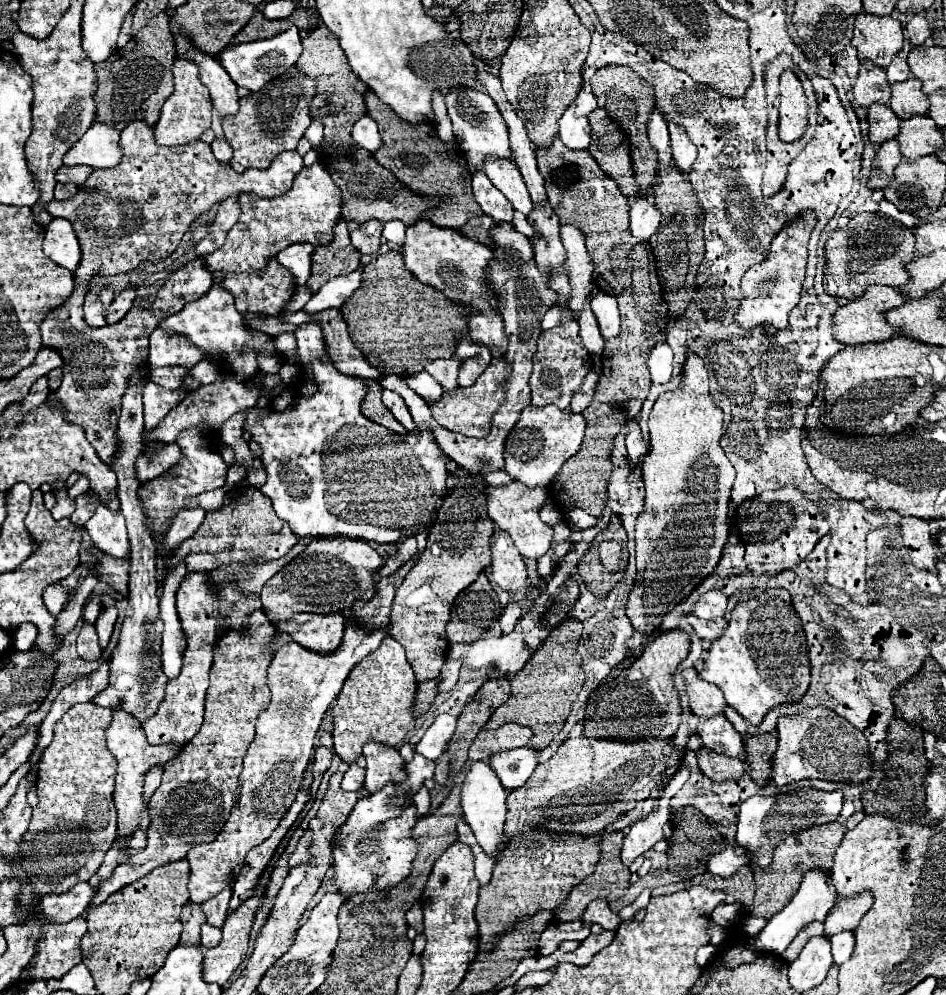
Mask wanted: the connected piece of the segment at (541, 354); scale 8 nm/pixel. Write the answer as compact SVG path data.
M571 319L561 321L561 325L543 331L537 339L537 353L533 357L533 373L531 373L531 393L533 393L533 405L545 407L545 405L557 405L559 409L567 409L571 403L571 397L579 387L583 385L583 377L593 369L593 361L589 351L583 347L579 337L579 325Z

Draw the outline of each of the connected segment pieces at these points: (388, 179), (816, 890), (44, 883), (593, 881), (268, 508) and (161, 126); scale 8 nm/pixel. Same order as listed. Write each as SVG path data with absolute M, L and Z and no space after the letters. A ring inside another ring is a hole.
M359 149L357 151L357 163L351 163L349 159L335 159L327 157L323 159L327 171L331 173L335 185L343 193L343 219L345 221L357 221L365 223L369 219L377 219L381 223L399 219L405 225L413 225L423 217L423 211L433 209L441 203L441 197L421 197L407 189L391 171L381 167L369 151Z
M821 869L807 871L805 877L803 877L803 881L801 881L801 887L799 887L797 895L791 899L791 903L781 913L773 915L773 919L765 925L765 929L757 937L751 938L748 942L749 947L753 951L761 951L761 953L769 951L769 953L783 955L785 949L791 945L791 941L797 937L797 933L803 927L807 927L813 921L825 921L827 913L835 905L835 899L837 899L837 891L831 885L831 879L827 879L827 875Z
M81 703L71 707L57 723L53 743L43 753L37 765L37 797L39 803L33 809L29 829L23 835L21 869L33 884L37 897L49 893L67 893L75 883L89 881L103 863L105 853L117 839L117 811L113 805L113 783L117 775L117 763L105 743L105 729L111 723L111 709L103 709L95 703Z
M605 833L603 835L603 841L601 841L601 859L597 863L597 869L591 877L587 877L581 885L573 887L565 905L563 907L557 907L555 909L555 917L559 921L577 921L581 919L585 907L589 905L589 901L593 899L599 899L599 897L605 897L609 901L615 901L619 897L623 897L627 893L627 887L629 887L629 877L631 877L631 871L621 863L619 859L619 853L621 853L621 845L623 845L623 833Z
M235 485L227 491L223 507L217 511L209 511L199 531L187 541L183 541L167 567L175 567L177 563L185 563L187 571L215 571L227 567L231 563L255 563L255 561L271 561L287 555L287 551L297 543L297 535L289 529L285 521L281 521L267 495L263 495L257 487L251 485Z
M177 59L173 65L175 75L175 93L163 103L161 119L155 125L155 141L159 145L185 145L203 135L211 127L211 97L207 87L199 79L199 69L195 63Z

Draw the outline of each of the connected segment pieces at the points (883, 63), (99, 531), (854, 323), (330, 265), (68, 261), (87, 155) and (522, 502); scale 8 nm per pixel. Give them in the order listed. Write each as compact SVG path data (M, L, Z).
M859 13L851 43L859 51L859 59L869 59L879 67L887 67L903 47L901 23L893 17L871 17Z
M103 505L97 507L93 517L85 523L85 531L105 555L129 559L129 539L121 511L111 513L111 509Z
M869 285L867 291L863 293L863 297L849 301L847 305L843 305L835 311L835 315L833 315L833 339L843 343L843 345L861 345L861 343L891 339L897 333L885 321L885 313L893 307L903 305L905 301L907 301L907 297L903 293L899 293L897 289L891 289L887 285Z
M339 221L331 247L317 247L313 255L313 269L307 281L309 289L319 289L337 275L349 275L359 269L361 253L351 245L347 223Z
M53 219L47 225L47 237L43 239L43 251L57 265L75 271L81 259L79 239L67 219Z
M93 123L89 131L71 147L63 165L89 165L93 169L111 169L121 163L119 131L107 123Z
M511 481L505 487L487 485L485 493L487 493L489 517L493 519L493 523L497 523L501 529L505 529L511 535L519 553L523 557L533 557L533 559L543 557L551 547L551 535L553 535L553 529L547 523L543 523L539 517L539 509L547 501L547 487L529 489L529 487L523 487L523 483L519 481Z

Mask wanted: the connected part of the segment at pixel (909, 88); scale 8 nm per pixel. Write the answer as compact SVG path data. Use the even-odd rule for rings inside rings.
M909 77L901 83L891 83L891 109L899 119L909 119L911 115L923 115L929 111L929 99L921 91L921 83L915 77Z

